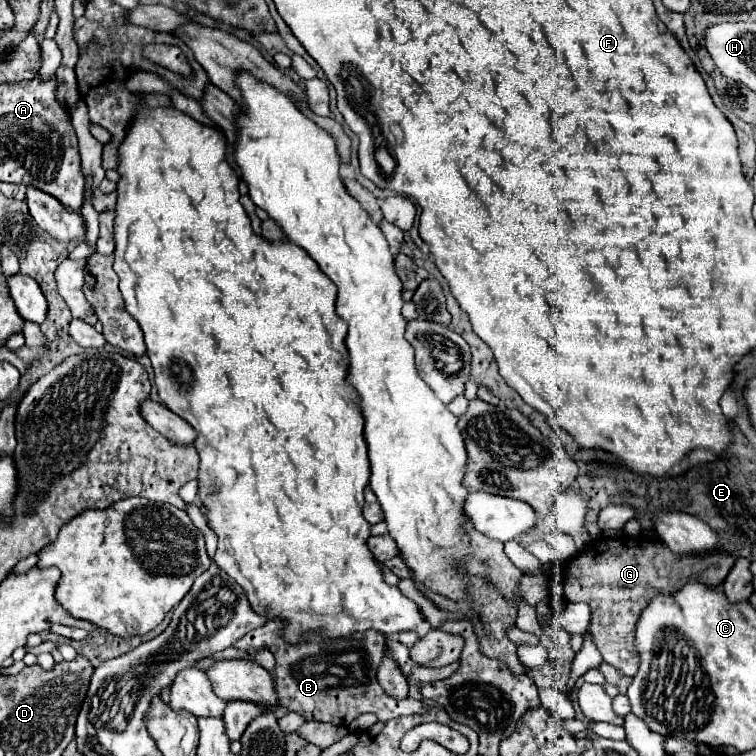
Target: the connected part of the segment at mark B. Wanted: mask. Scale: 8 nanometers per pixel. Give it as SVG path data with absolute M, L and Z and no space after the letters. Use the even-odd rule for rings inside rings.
M269 619L263 627L253 629L235 647L253 653L257 649L269 649L275 655L275 691L279 705L305 715L307 721L325 721L339 727L347 727L361 713L375 713L379 721L389 721L401 715L413 715L423 711L425 703L411 699L389 699L377 683L377 669L385 655L385 635L371 629L349 637L327 639L321 631L313 631L315 639L301 639L299 643L287 643L283 639L283 619Z

